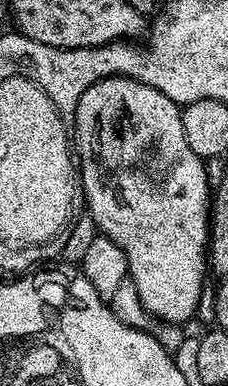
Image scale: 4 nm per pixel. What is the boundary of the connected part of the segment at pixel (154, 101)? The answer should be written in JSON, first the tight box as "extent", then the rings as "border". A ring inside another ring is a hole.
{"extent":[74,76,212,323],"border":[[[104,76],[96,81],[84,94],[78,103],[78,109],[74,111],[74,142],[76,145],[76,164],[80,169],[80,192],[86,196],[85,211],[94,219],[95,229],[101,235],[116,242],[120,250],[124,250],[128,260],[128,276],[136,286],[137,293],[145,308],[160,320],[170,323],[187,323],[197,313],[197,307],[205,289],[204,276],[208,274],[208,249],[210,235],[210,200],[212,188],[206,174],[206,165],[203,157],[193,153],[188,146],[183,134],[182,108],[173,104],[160,90],[148,86],[144,82],[134,79],[132,76]]]}

